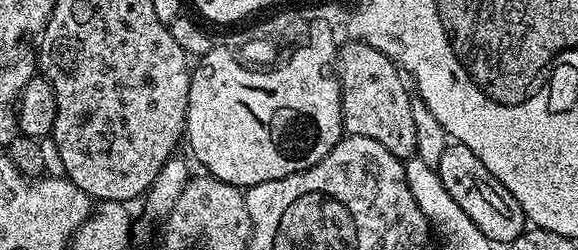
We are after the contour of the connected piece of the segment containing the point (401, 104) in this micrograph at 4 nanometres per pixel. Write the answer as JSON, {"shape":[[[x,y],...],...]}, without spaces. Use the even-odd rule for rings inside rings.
{"shape":[[[347,39],[337,49],[337,76],[344,134],[377,139],[385,151],[401,159],[416,156],[417,134],[410,106],[411,93],[408,82],[401,76],[395,62],[364,41]]]}

